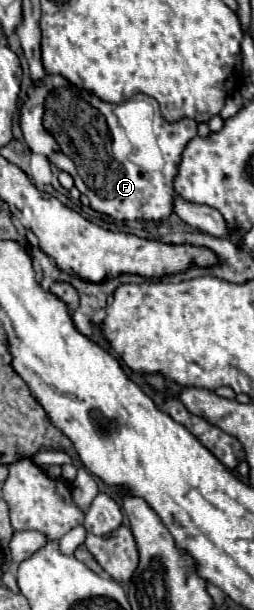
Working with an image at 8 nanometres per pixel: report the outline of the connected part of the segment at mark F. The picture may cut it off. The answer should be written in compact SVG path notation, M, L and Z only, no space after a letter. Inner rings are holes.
M45 75L33 85L33 93L29 93L23 101L19 125L27 147L33 153L49 157L49 163L53 163L55 169L69 173L75 179L75 187L89 197L95 211L123 221L163 221L173 213L173 179L177 177L185 145L197 135L197 123L193 119L181 119L175 123L165 121L159 113L159 103L149 95L135 95L135 101L147 101L155 107L155 135L159 145L163 145L163 169L149 171L129 159L119 161L115 155L109 159L105 145L113 137L107 125L107 115L103 113L107 105L103 105L103 101L89 91L71 85L63 75ZM43 91L47 93L45 101Z

